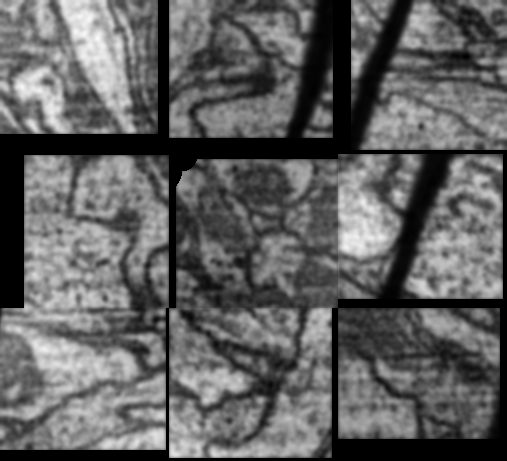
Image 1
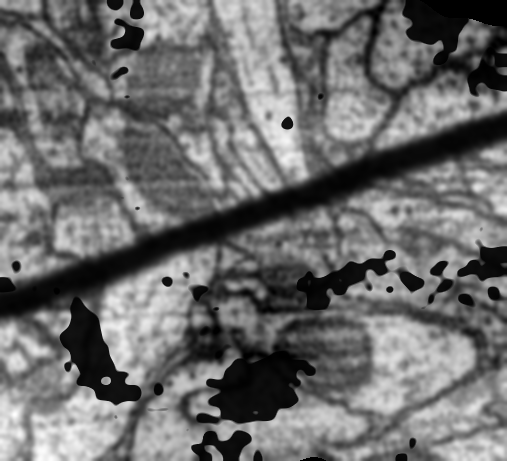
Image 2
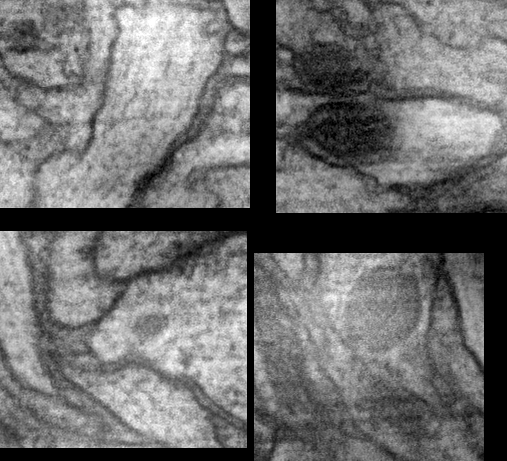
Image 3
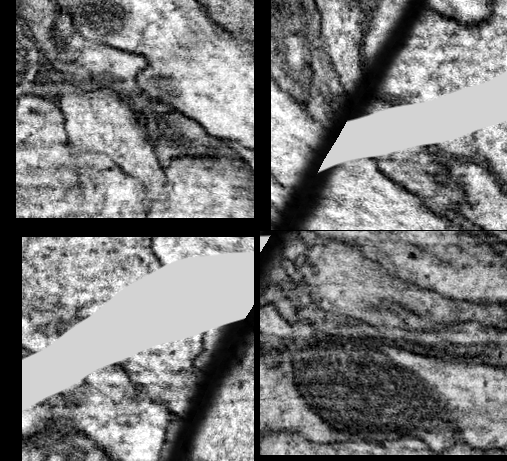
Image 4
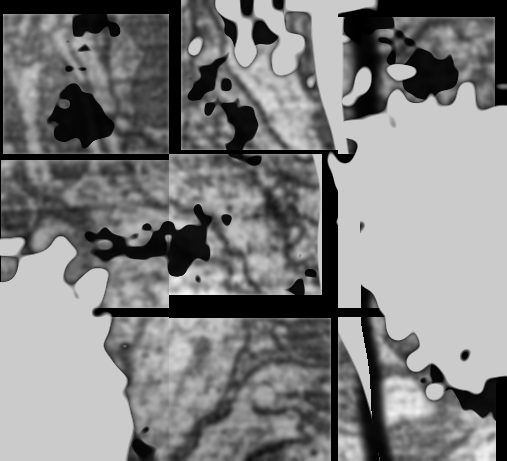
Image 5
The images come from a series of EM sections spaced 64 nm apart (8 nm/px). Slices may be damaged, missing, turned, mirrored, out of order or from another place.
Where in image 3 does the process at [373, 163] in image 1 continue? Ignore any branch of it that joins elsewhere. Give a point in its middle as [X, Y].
[77, 297]

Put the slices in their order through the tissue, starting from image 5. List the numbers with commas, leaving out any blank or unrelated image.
5, 3, 2, 1, 4

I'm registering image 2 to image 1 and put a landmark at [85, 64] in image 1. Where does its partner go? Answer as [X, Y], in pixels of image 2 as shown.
[255, 104]

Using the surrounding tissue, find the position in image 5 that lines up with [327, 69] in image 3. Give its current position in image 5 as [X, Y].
[321, 343]

